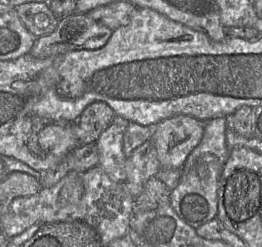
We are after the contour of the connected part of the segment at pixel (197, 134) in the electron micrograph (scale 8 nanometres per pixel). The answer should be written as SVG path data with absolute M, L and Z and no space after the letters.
M176 115L154 126L151 141L154 143L161 168L181 169L190 153L200 143L204 133L204 123L192 116Z

